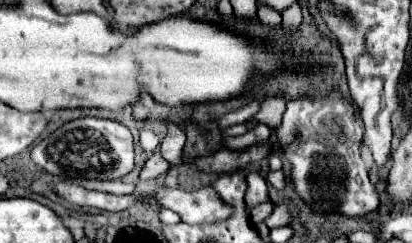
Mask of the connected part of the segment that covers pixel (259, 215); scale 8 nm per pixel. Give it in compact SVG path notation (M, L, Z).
M261 202L255 208L247 208L247 216L253 220L255 226L259 226L271 212L273 212L273 202Z

